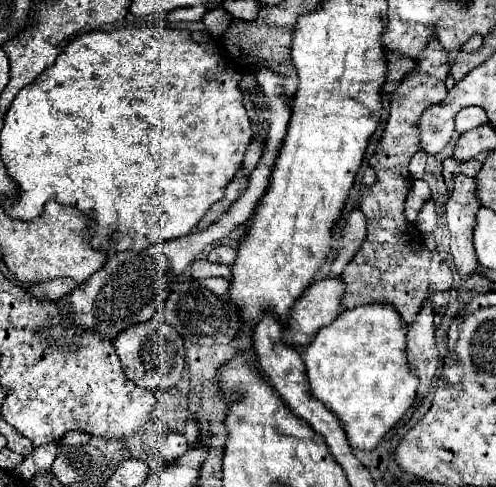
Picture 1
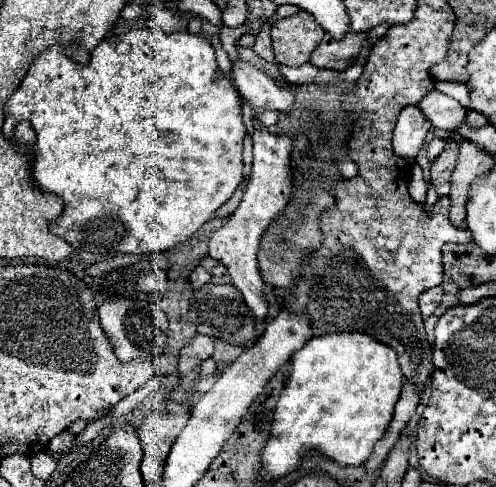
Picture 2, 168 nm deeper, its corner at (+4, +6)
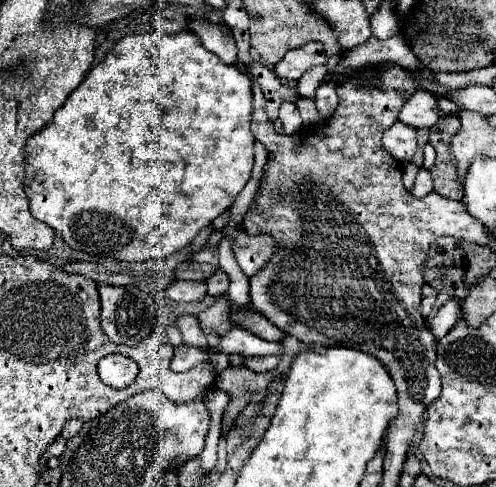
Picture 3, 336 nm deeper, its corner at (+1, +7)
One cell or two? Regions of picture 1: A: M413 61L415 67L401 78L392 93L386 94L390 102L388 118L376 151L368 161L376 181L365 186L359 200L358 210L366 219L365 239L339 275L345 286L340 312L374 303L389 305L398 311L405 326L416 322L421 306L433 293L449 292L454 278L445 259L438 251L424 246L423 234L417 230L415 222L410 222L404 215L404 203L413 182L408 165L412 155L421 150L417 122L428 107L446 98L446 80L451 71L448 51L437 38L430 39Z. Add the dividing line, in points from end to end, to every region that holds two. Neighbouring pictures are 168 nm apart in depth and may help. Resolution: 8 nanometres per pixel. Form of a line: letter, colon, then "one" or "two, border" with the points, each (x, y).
A: one

